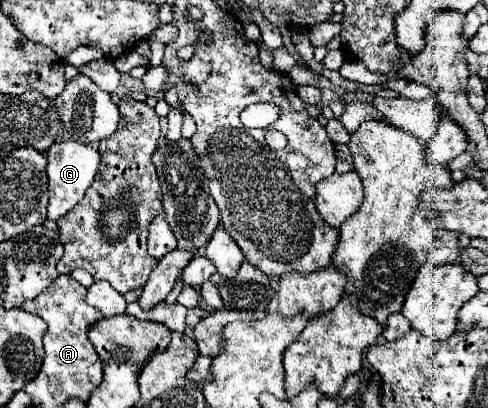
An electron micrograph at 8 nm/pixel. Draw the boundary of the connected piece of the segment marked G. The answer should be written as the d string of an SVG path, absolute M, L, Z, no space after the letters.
M65 140L53 144L47 152L47 176L49 176L49 220L59 220L69 210L73 210L81 198L85 196L87 188L91 186L97 168L99 168L99 152L87 144L79 144L75 140Z

